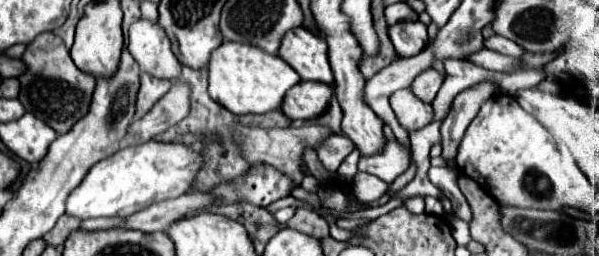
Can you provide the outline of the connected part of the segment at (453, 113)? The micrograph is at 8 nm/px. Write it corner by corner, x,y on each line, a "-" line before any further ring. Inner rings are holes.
482,83
482,85
470,87
454,97
454,101
450,105
450,113
442,121
442,127
440,127
440,131
442,131
442,157
448,159
450,165
456,165
454,163
456,149
458,149
458,143
460,143
466,127
476,117
480,103
484,99
492,97
494,89
496,89
494,83

